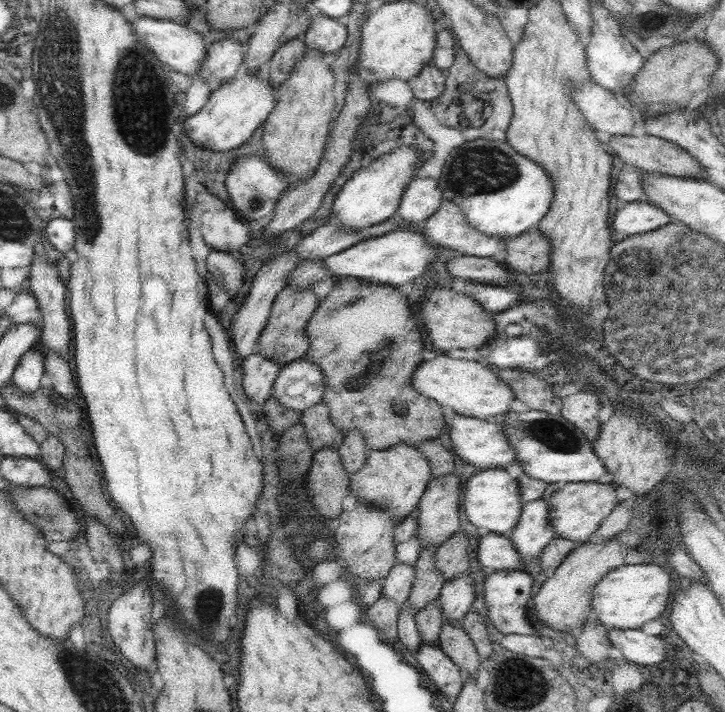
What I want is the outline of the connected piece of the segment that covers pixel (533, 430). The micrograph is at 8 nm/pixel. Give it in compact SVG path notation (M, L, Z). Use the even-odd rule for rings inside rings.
M525 410L522 412L509 411L503 414L504 420L502 430L507 435L507 441L511 449L515 451L514 462L521 466L522 472L535 480L541 480L543 483L555 484L555 482L565 483L592 483L605 472L603 461L593 452L591 444L583 432L577 430L575 425L569 424L560 414L549 415L545 411Z

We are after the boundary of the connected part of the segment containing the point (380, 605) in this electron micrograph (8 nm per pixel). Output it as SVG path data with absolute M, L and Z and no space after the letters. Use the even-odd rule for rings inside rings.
M379 597L363 612L362 620L378 630L379 638L387 644L396 640L396 620L400 608L387 597Z

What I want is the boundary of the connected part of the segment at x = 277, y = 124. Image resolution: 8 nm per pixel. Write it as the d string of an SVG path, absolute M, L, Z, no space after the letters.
M287 40L279 45L268 62L267 79L273 85L275 104L261 124L264 158L279 169L287 182L307 179L319 165L329 134L334 74L323 51L306 49L303 40Z

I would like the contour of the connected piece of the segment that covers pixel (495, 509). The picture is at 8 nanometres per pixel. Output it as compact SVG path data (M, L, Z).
M481 469L467 478L463 490L463 512L467 522L475 528L485 528L489 533L508 534L521 513L519 485L504 469Z

